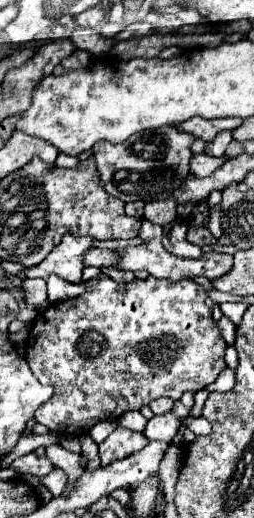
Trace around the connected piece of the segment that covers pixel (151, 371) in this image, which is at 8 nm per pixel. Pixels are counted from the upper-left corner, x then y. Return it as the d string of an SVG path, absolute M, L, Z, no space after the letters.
M96 276L86 282L86 290L78 298L50 304L36 316L26 342L26 360L32 374L42 384L54 386L50 402L34 414L36 422L48 426L54 434L82 436L96 422L118 420L124 412L140 410L150 404L150 400L162 396L180 400L184 392L198 392L212 384L222 368L226 368L226 346L212 320L212 308L214 302L196 282L162 282L154 276L146 282L132 280L130 284L118 284L108 276Z

